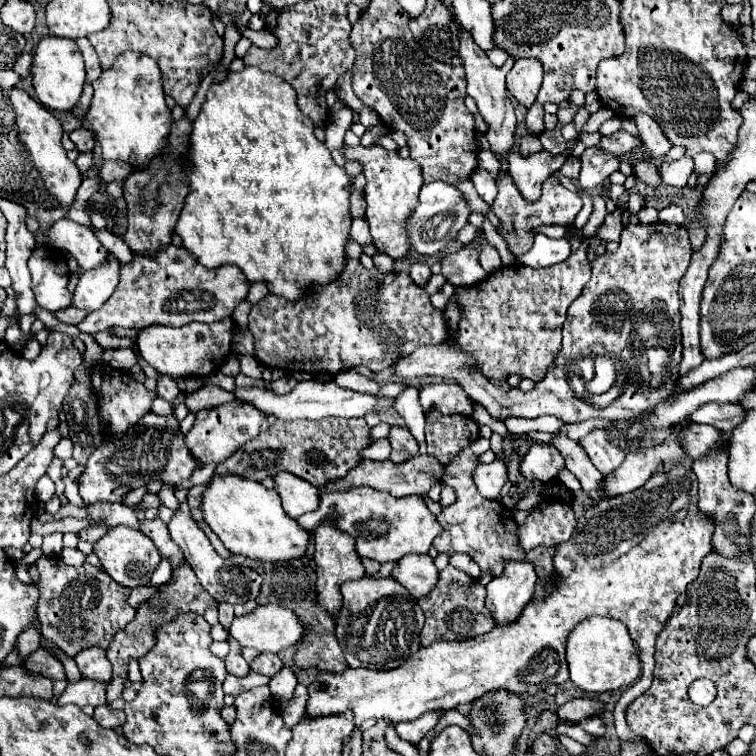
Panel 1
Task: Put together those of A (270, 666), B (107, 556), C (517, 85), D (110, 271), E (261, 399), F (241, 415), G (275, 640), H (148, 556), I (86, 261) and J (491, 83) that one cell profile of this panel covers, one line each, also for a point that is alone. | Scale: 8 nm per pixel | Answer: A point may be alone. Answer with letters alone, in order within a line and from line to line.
A
B H
C
D
E
F
G
I
J

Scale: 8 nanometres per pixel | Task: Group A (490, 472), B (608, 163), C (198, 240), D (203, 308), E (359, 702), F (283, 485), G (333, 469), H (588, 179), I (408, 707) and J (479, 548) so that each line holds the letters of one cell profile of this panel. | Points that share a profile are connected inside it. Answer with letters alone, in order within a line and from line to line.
A
B H
C
D
E I
F
G
J

